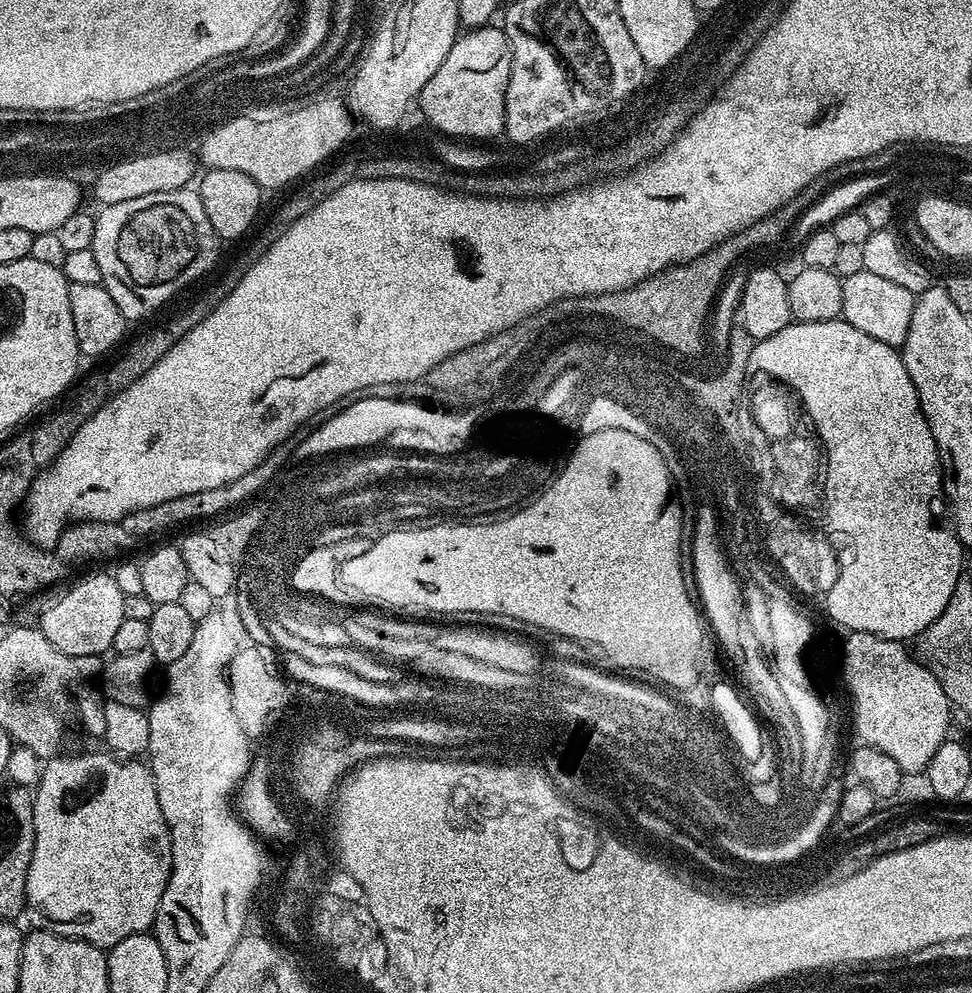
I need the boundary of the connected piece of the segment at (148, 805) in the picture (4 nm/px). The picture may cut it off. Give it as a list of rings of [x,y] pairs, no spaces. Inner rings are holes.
[[[104,750],[102,752],[80,752],[77,756],[64,755],[57,754],[51,757],[41,767],[40,780],[34,788],[32,797],[34,846],[29,872],[26,874],[23,915],[28,916],[33,929],[53,932],[59,936],[69,936],[75,940],[84,940],[88,944],[94,945],[95,948],[107,950],[113,948],[118,942],[122,942],[122,938],[130,938],[139,932],[148,932],[155,925],[158,902],[162,902],[162,894],[166,890],[172,873],[172,830],[166,826],[166,822],[162,818],[162,810],[158,806],[158,794],[152,781],[152,769],[148,767],[147,763],[136,758],[117,758]]]

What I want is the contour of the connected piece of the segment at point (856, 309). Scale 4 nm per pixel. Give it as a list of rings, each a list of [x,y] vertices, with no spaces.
[[[862,271],[843,277],[842,316],[850,326],[870,334],[878,342],[900,350],[906,342],[906,330],[910,330],[910,314],[914,314],[916,296],[887,278],[878,278],[878,274]]]

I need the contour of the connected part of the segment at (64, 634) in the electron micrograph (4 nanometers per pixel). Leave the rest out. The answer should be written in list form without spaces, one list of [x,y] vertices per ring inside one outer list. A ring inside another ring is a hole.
[[[111,574],[104,576],[88,576],[85,580],[80,580],[65,596],[60,596],[44,613],[40,616],[38,627],[40,633],[52,643],[55,648],[62,650],[62,654],[67,656],[82,656],[91,658],[91,656],[100,656],[105,651],[111,649],[114,642],[114,634],[118,626],[122,626],[124,621],[124,595],[122,590],[118,590],[118,582],[114,582]]]

